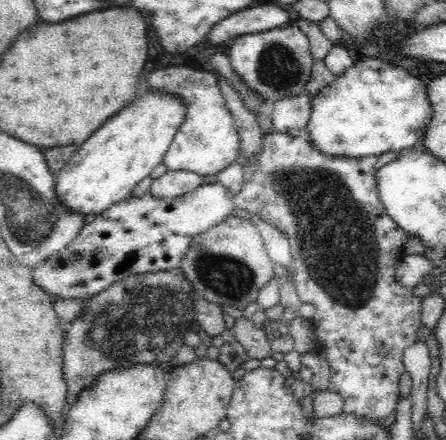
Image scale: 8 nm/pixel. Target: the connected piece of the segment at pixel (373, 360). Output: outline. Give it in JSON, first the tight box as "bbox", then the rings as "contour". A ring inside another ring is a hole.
{"bbox":[233,130,422,420],"contour":[[[273,130],[271,133],[261,133],[261,153],[255,159],[255,165],[247,164],[240,151],[237,155],[237,162],[241,164],[244,173],[244,184],[241,191],[233,196],[234,207],[245,209],[250,214],[259,214],[265,222],[274,225],[281,232],[285,233],[290,242],[290,253],[293,259],[293,282],[297,290],[299,300],[302,303],[311,303],[317,310],[314,330],[316,331],[317,347],[330,367],[329,392],[337,392],[343,396],[343,412],[357,414],[371,420],[381,420],[393,413],[399,399],[399,383],[401,376],[406,373],[403,366],[403,351],[418,341],[417,333],[422,328],[421,311],[422,298],[415,296],[413,289],[404,287],[396,280],[395,269],[397,262],[404,253],[404,244],[409,237],[408,233],[397,226],[391,216],[387,215],[376,188],[376,171],[373,168],[377,161],[377,155],[369,157],[331,157],[317,151],[311,144],[307,135],[289,135]]]}

